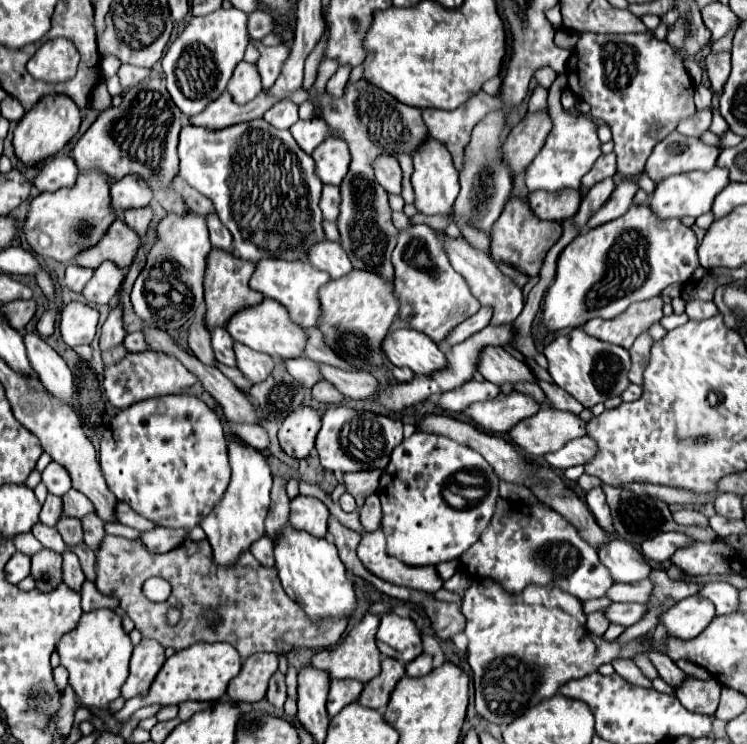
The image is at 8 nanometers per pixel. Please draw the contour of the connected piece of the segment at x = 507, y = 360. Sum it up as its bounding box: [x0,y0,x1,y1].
[479,347,535,385]

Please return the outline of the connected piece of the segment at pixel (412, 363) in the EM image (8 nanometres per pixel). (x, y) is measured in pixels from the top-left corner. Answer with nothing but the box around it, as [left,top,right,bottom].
[381,329,447,375]

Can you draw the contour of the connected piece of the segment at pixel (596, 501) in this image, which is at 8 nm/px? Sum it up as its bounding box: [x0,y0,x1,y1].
[585,487,615,533]

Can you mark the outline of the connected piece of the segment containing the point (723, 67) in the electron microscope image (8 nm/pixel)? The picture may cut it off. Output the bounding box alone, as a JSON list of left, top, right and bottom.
[705,51,731,95]

